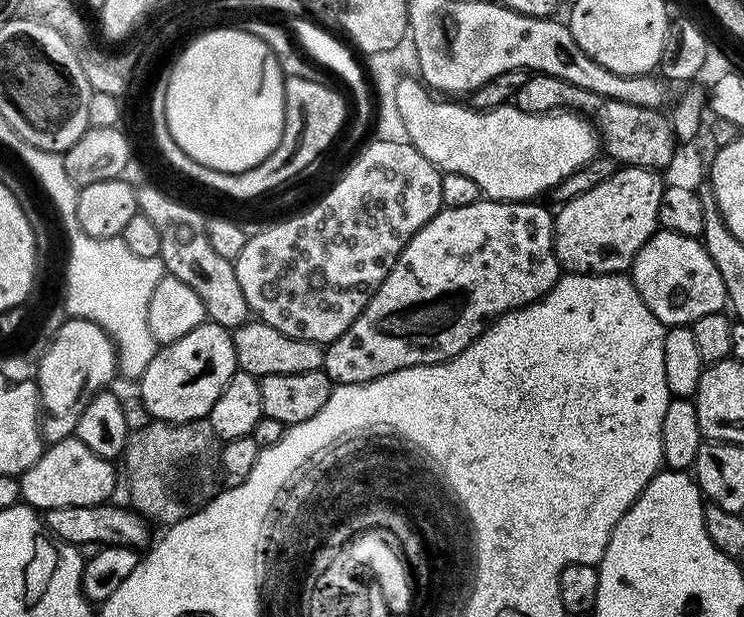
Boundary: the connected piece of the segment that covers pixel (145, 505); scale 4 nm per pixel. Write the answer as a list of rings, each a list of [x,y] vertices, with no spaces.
[[[205,418],[181,424],[167,424],[164,420],[152,420],[142,430],[129,432],[122,457],[122,476],[128,479],[128,496],[131,507],[153,525],[176,524],[182,518],[205,508],[221,487],[220,449],[222,441],[214,434],[214,426]]]

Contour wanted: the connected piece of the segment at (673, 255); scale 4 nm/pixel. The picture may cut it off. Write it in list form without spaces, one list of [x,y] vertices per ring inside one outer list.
[[[657,230],[655,234],[638,250],[630,269],[632,285],[638,290],[642,302],[650,306],[650,314],[658,318],[665,326],[690,326],[705,314],[724,312],[728,304],[726,286],[722,282],[722,274],[718,274],[718,266],[714,266],[710,254],[706,254],[704,245],[694,236],[683,236],[673,232]]]

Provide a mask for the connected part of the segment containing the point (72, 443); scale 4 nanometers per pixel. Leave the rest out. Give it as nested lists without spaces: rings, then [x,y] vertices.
[[[69,438],[48,444],[44,453],[20,477],[20,498],[29,508],[47,510],[58,506],[94,506],[107,504],[116,492],[118,468],[102,458],[81,440]]]

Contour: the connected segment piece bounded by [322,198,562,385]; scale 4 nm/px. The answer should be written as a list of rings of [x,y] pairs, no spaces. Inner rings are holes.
[[[482,198],[470,206],[443,207],[437,216],[430,218],[430,222],[426,222],[426,226],[422,226],[422,230],[418,230],[418,234],[414,234],[414,238],[410,238],[410,242],[406,242],[406,246],[394,262],[390,274],[386,274],[386,282],[382,282],[382,286],[378,286],[378,290],[372,295],[370,302],[366,302],[362,314],[358,314],[358,318],[354,318],[354,322],[346,330],[346,334],[342,334],[324,348],[322,371],[332,380],[333,385],[365,384],[374,382],[386,374],[394,374],[403,368],[446,362],[450,358],[462,354],[466,350],[466,346],[470,346],[470,342],[479,338],[488,329],[489,324],[494,323],[502,314],[543,298],[560,281],[561,275],[562,269],[554,250],[554,212],[551,207],[543,208],[540,202],[527,200],[489,200],[487,198]]]

